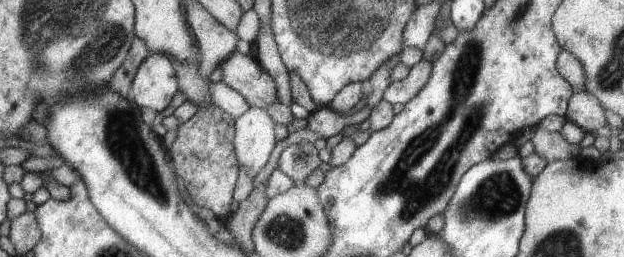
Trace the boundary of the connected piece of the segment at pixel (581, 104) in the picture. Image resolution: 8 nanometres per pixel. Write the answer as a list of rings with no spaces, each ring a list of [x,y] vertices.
[[[576,90],[569,100],[568,116],[566,117],[575,128],[592,132],[594,129],[608,125],[603,105],[586,91]]]

